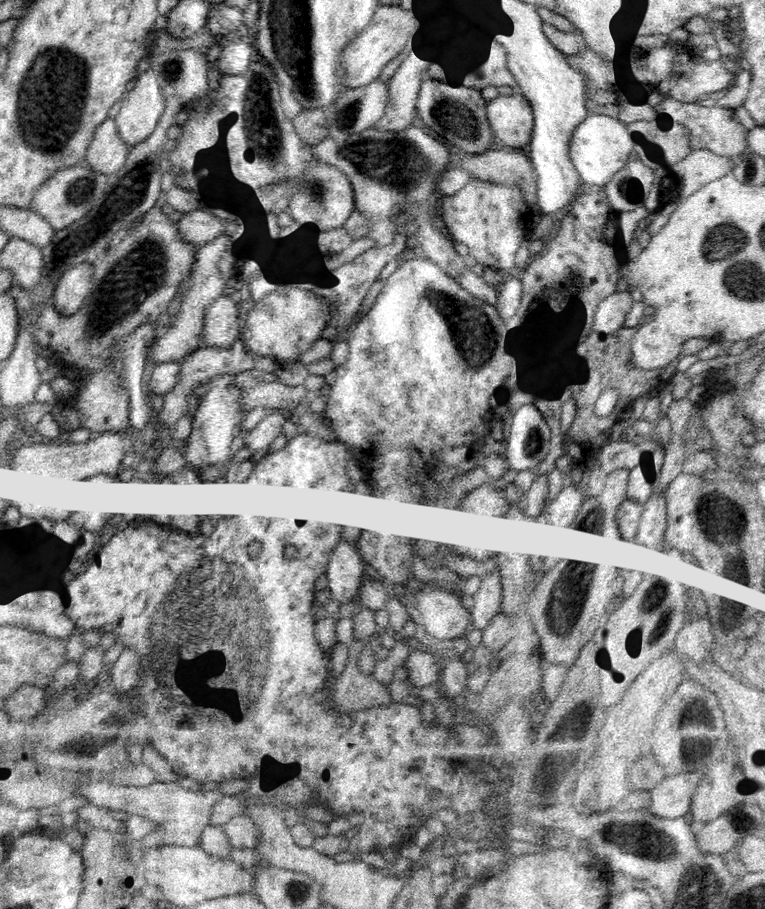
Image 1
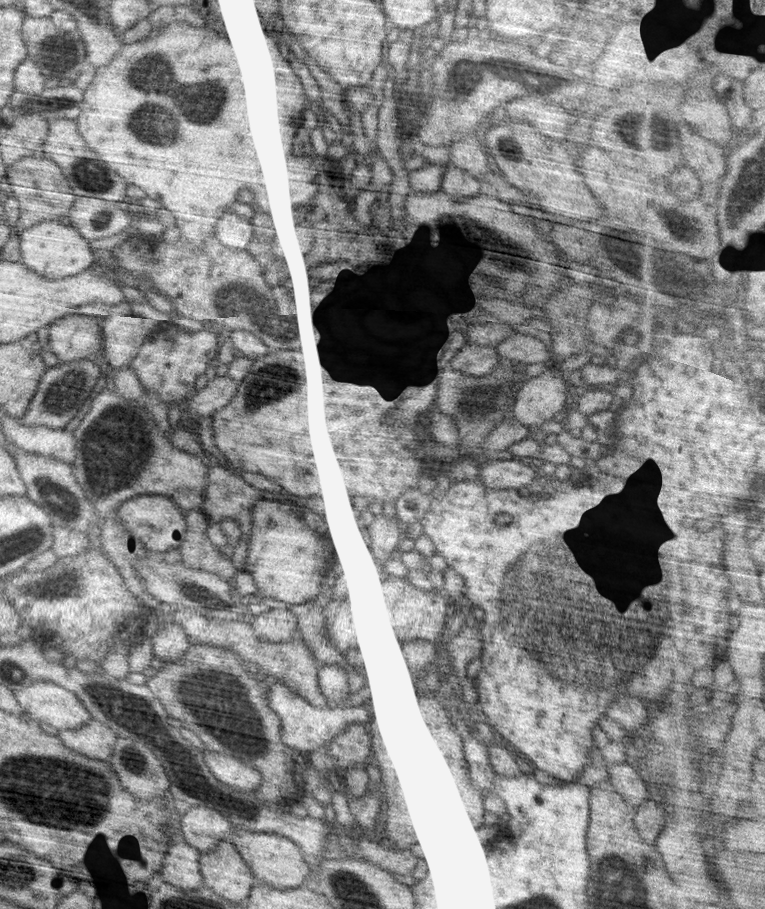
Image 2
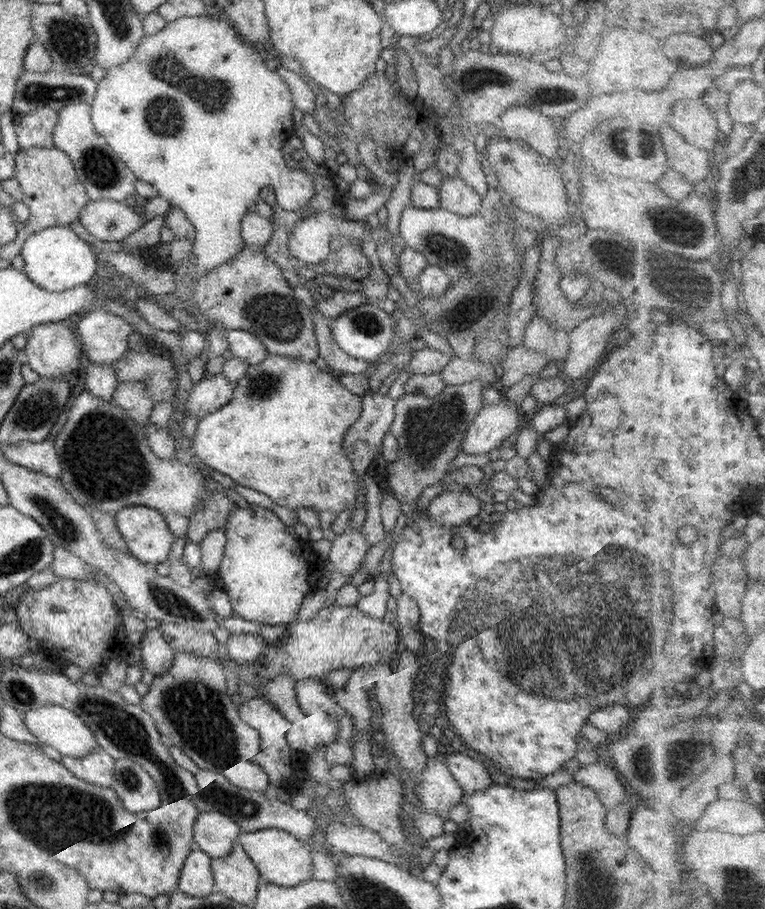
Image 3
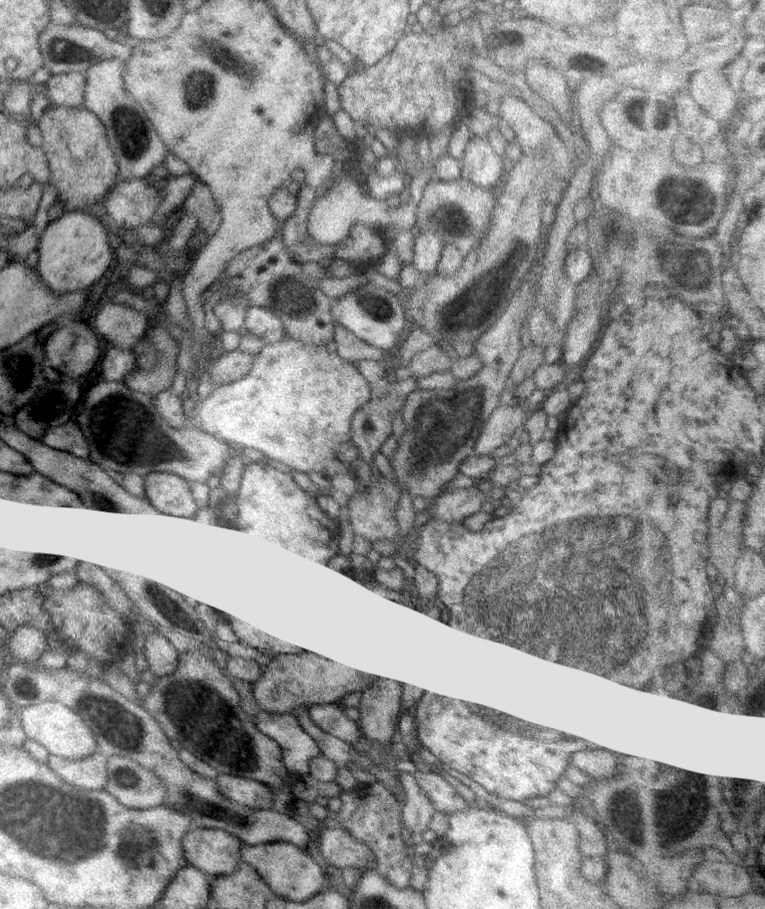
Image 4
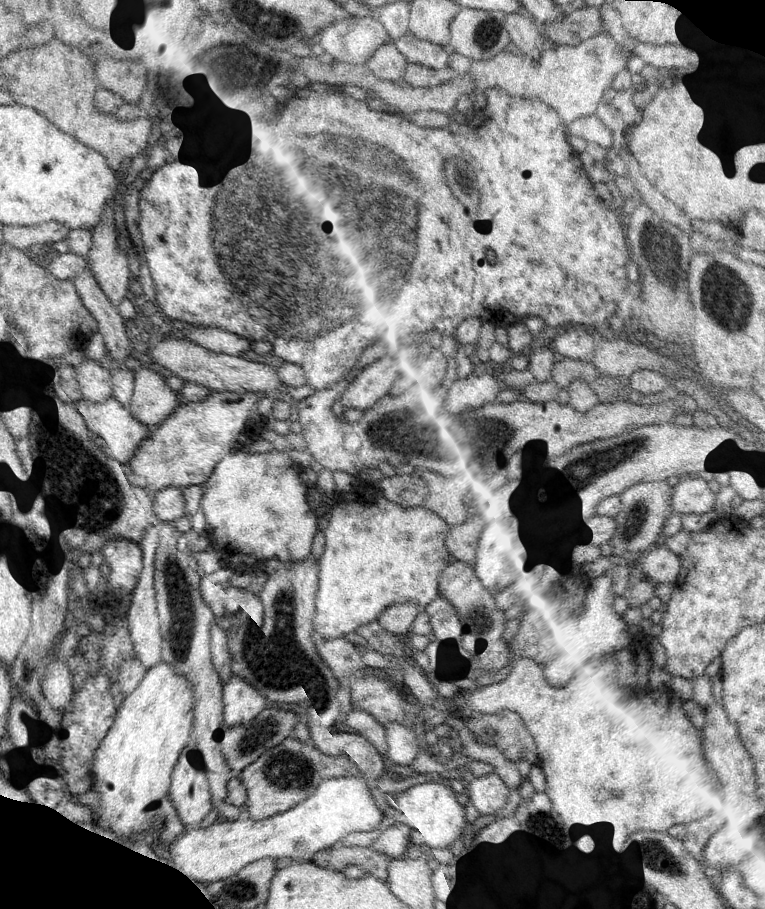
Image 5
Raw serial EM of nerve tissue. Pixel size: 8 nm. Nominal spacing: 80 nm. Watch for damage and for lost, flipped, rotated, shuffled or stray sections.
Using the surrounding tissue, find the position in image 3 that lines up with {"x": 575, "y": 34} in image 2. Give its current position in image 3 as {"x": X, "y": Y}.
{"x": 569, "y": 47}

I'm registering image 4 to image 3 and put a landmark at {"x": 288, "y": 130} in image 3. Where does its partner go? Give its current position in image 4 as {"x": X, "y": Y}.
{"x": 323, "y": 108}

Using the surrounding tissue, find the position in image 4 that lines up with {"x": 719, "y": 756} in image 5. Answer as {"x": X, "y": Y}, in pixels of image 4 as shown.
{"x": 292, "y": 23}

